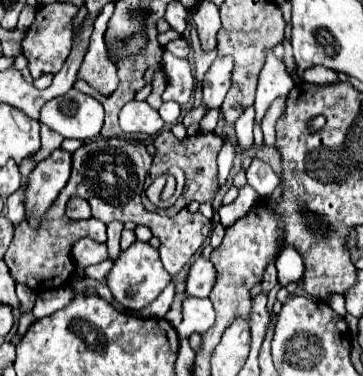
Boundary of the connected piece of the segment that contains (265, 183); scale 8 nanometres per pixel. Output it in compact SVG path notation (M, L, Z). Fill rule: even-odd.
M253 159L247 169L247 185L251 185L263 197L263 195L269 195L279 185L279 177L265 161Z

